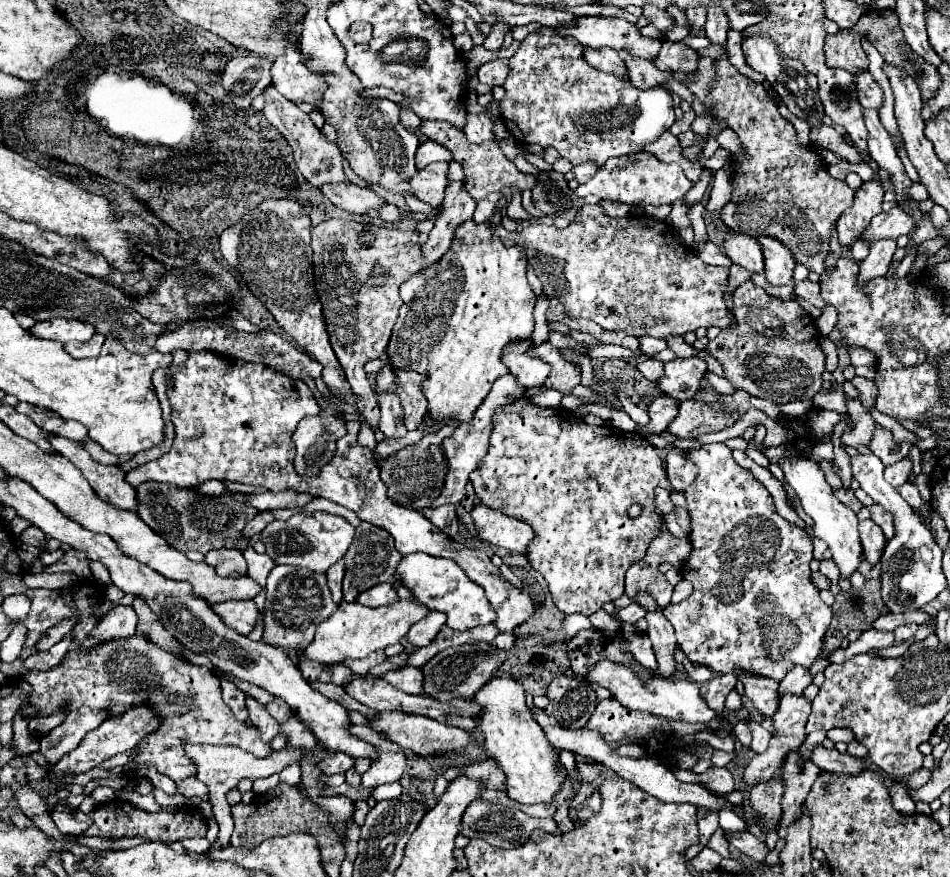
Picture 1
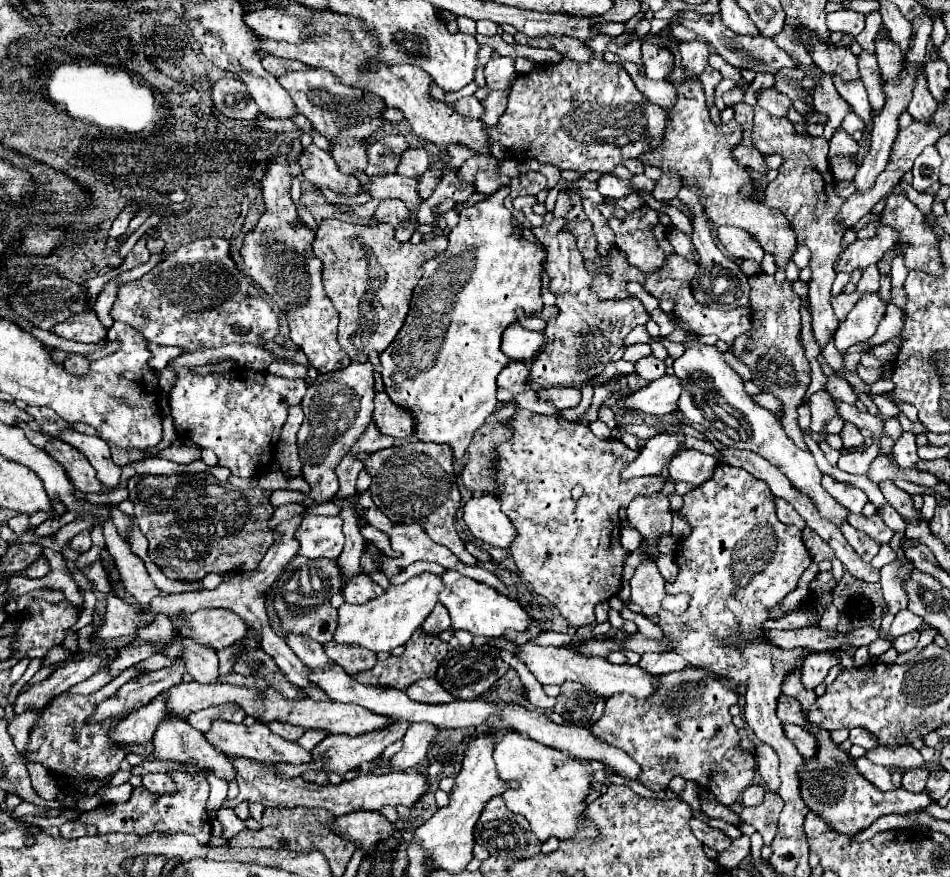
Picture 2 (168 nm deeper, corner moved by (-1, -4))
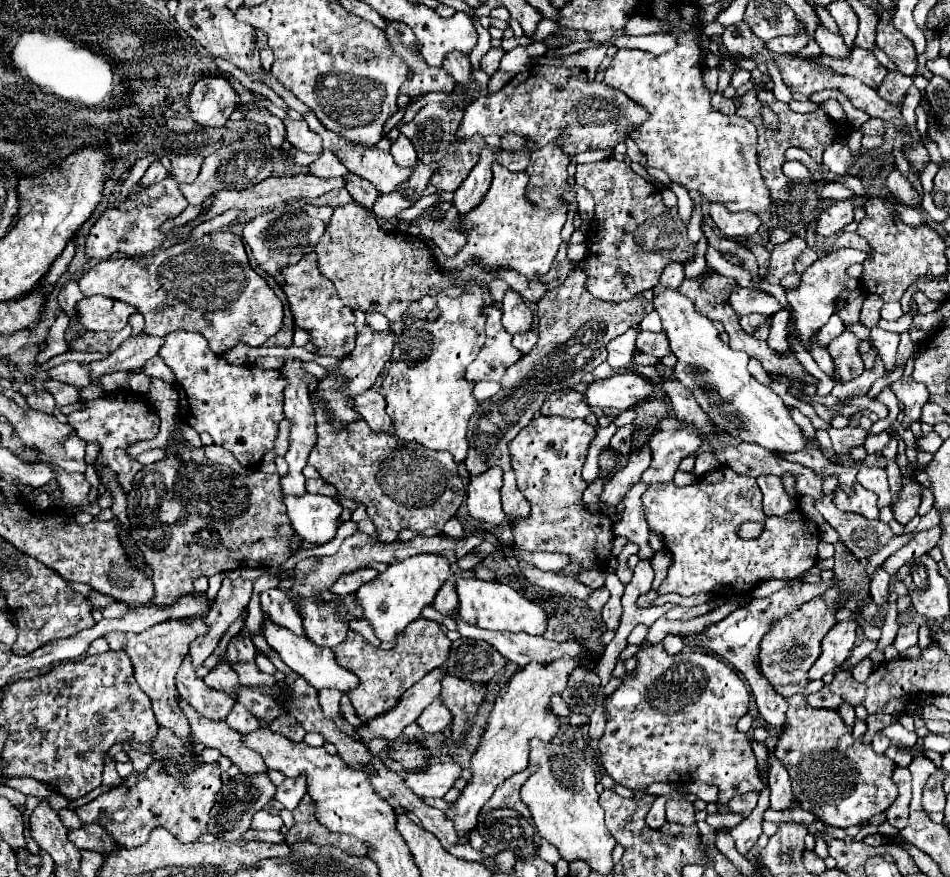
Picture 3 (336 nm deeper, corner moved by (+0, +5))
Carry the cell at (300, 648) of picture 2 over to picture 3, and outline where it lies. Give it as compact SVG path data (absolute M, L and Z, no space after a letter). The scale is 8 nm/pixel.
M266 590L260 594L260 602L262 602L262 610L264 614L274 622L280 624L284 628L290 628L294 634L302 636L302 616L300 612L292 606L292 602L286 598L286 594L282 590Z

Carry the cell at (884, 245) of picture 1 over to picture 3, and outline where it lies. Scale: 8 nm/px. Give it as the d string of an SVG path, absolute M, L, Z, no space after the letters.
M844 328L844 332L828 344L830 356L834 358L834 366L836 366L834 378L838 382L848 382L864 372L858 346L860 346L860 338L848 328Z

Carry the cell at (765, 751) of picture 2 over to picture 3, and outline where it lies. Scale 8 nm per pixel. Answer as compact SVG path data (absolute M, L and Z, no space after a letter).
M770 752L770 768L768 768L768 788L770 788L770 808L774 810L786 810L796 800L790 788L790 778L786 768L782 768L782 762L774 758L774 752Z

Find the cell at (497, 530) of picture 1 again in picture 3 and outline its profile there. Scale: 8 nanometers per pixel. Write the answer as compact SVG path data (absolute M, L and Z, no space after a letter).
M490 468L488 472L474 476L468 484L466 506L474 520L488 524L502 524L506 520L506 512L500 502L500 486L502 486L502 470Z

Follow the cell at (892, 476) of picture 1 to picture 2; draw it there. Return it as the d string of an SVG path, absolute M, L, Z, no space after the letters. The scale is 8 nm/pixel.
M903 431L903 435L895 441L895 447L893 447L893 455L895 455L895 461L899 467L903 469L909 469L909 467L915 467L919 457L917 457L917 445L915 445L915 433L913 431Z

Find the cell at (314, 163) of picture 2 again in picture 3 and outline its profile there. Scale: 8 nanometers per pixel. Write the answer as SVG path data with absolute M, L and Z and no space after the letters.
M286 118L284 126L286 126L286 138L296 150L302 150L306 154L320 154L322 152L322 138L318 138L318 134L314 134L306 126L304 120Z

